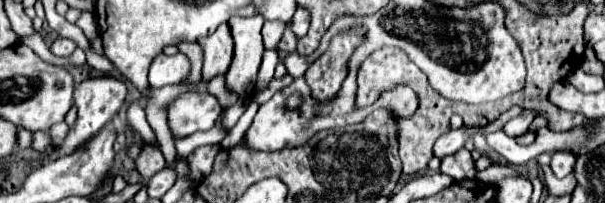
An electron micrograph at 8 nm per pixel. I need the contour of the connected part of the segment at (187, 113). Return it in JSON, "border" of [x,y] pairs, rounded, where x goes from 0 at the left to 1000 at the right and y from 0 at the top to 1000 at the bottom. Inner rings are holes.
{"border":[[[302,463],[279,512],[279,621],[289,680],[312,670],[326,640],[352,631],[365,522],[355,473],[332,463]]]}

